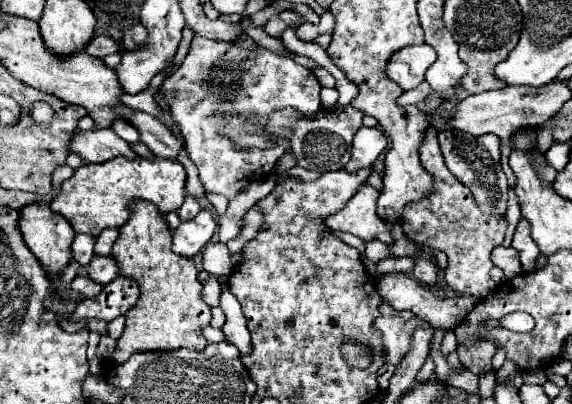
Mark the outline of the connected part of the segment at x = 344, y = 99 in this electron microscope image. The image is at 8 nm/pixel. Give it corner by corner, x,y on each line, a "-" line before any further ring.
326,61
326,69
332,73
332,77
336,79
336,89
340,93
338,103
340,105
350,105
350,101
358,95
358,87
346,79
346,75
342,75
342,71
338,71
338,65
334,65
332,61

